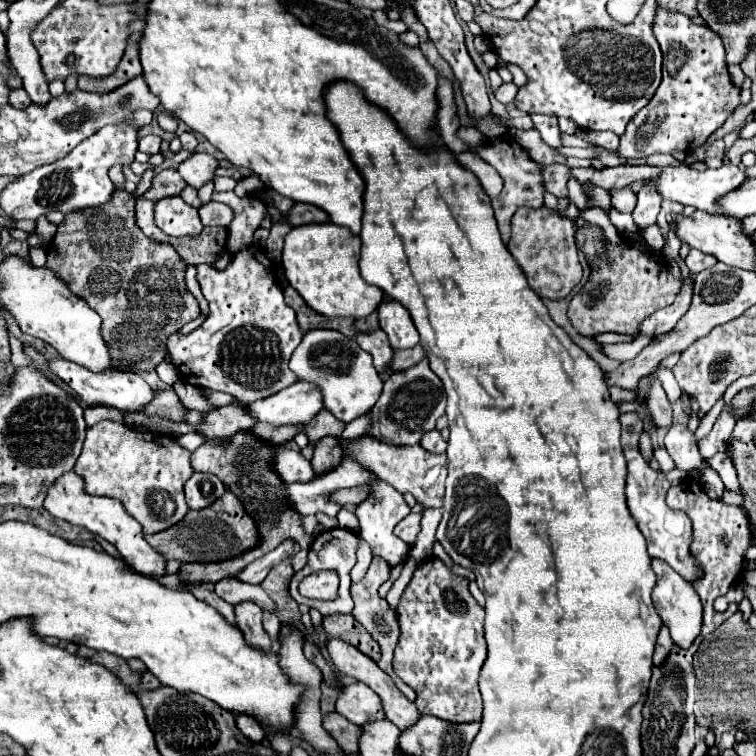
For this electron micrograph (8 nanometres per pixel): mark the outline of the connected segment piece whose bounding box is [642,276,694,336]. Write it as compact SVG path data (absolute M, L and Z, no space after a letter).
M686 276L682 280L682 288L680 288L676 300L668 308L662 308L662 310L654 312L654 316L646 318L646 324L642 326L642 334L660 336L660 334L670 332L676 326L676 322L688 312L692 290L694 290L694 278Z

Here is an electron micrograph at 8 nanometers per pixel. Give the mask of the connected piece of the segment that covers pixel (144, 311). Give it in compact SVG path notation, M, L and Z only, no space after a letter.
M114 186L110 200L96 208L82 208L64 216L58 232L48 248L46 266L68 286L70 292L88 302L102 318L102 336L114 360L134 360L134 370L154 370L164 360L162 344L166 336L198 318L198 300L188 292L184 274L186 264L170 244L152 242L136 226L134 196Z

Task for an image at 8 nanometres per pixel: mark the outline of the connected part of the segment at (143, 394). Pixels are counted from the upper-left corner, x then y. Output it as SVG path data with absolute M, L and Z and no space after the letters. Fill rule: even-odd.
M50 360L50 370L60 376L66 384L70 384L72 390L76 390L76 394L82 398L82 402L86 402L88 406L96 406L96 404L104 404L104 406L112 406L118 408L122 412L142 412L150 400L152 400L152 388L136 374L136 372L104 372L104 374L94 374L86 368L78 368L78 364L68 362L68 360Z

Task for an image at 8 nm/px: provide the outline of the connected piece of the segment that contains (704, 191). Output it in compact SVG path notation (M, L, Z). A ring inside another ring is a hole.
M726 164L718 170L704 170L704 172L696 172L688 166L678 166L678 168L668 166L668 168L662 168L662 174L656 178L656 190L660 192L662 198L680 202L684 206L694 206L696 210L702 210L702 212L708 212L714 216L726 216L726 212L722 212L722 208L716 206L716 200L720 200L728 192L740 188L744 180L746 180L744 168L734 166L734 164Z

